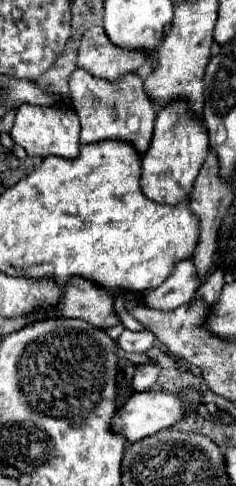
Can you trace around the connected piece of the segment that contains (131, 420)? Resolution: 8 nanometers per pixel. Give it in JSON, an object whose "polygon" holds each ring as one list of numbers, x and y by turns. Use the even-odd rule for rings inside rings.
{"polygon":[[187,389,183,395,177,393,165,393,165,391,143,391,133,393,113,415,111,419,111,431,121,435,127,443,135,443,143,437,149,437,165,427,173,427,183,419,185,413,191,411,191,403,199,399,199,393,195,389]]}

